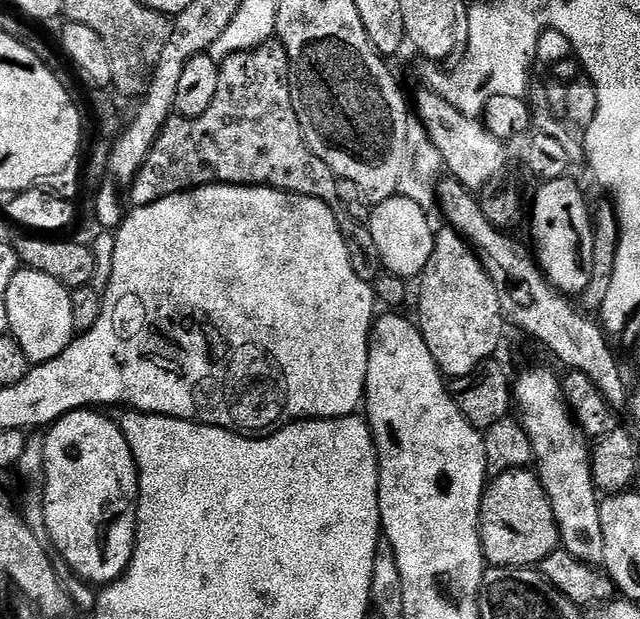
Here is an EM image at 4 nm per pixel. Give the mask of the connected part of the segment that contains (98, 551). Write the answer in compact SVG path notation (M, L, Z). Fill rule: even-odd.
M80 408L76 412L70 412L67 416L61 416L49 425L47 436L44 436L42 445L42 475L44 483L41 485L42 492L40 499L44 518L46 519L46 531L48 533L49 543L54 543L53 551L66 559L66 564L78 576L83 576L86 580L91 580L97 586L105 586L118 580L126 573L126 568L130 564L130 559L134 553L134 542L138 539L138 464L134 460L134 451L130 448L130 443L126 441L126 435L123 434L121 427L114 424L106 416L101 416L101 411L91 410L90 408Z

